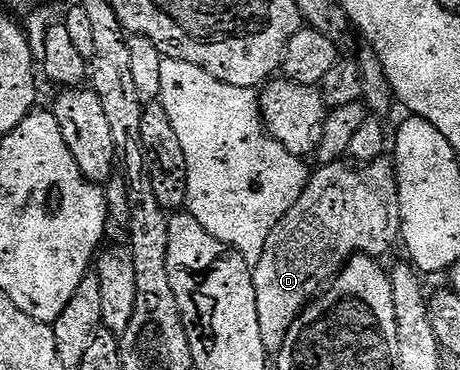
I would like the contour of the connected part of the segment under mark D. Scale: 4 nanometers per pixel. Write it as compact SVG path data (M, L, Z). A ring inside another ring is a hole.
M380 157L371 163L351 169L345 161L335 159L308 176L301 197L292 209L281 217L265 243L261 260L252 268L254 292L257 293L257 317L260 322L261 341L269 353L277 353L283 347L285 337L293 321L300 315L329 282L342 271L344 264L357 254L383 257L400 240L401 205L394 162Z

